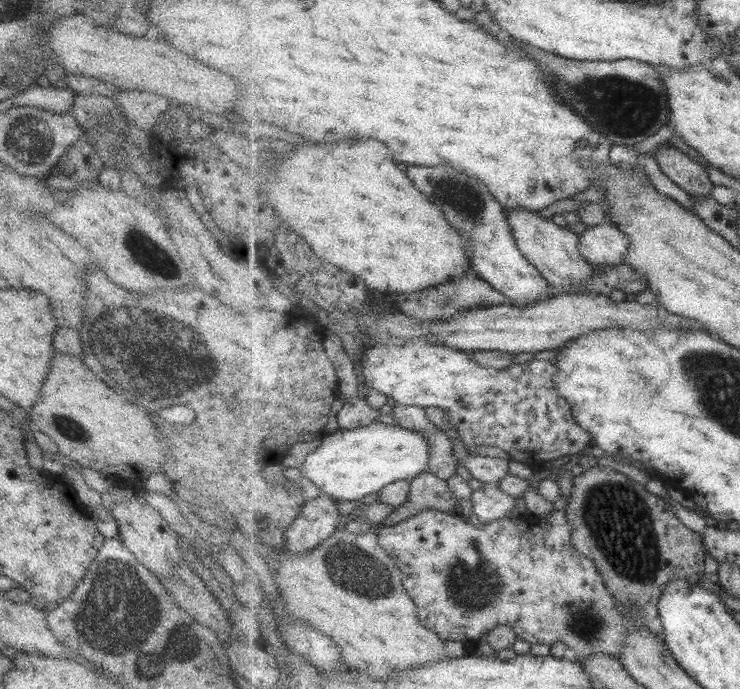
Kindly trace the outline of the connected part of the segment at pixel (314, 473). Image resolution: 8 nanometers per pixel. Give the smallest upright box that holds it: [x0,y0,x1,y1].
[299,421,431,503]

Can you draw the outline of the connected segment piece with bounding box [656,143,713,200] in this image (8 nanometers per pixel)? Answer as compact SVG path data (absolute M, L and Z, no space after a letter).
M665 143L656 147L656 162L661 171L682 190L695 198L705 200L711 196L713 182L705 167Z

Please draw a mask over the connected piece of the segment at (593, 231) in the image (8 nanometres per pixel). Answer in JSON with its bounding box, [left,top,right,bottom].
[579,222,629,265]

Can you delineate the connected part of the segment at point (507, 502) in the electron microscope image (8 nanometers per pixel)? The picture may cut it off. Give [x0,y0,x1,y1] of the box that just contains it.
[472,483,519,522]

